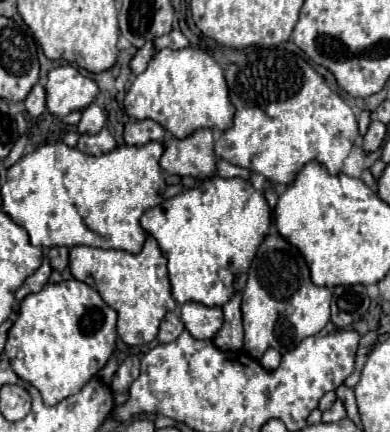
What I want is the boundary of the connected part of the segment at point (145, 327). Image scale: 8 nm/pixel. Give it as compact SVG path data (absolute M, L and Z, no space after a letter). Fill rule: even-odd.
M147 236L147 242L139 254L101 250L93 246L73 246L69 248L69 270L75 280L95 288L101 298L113 310L117 310L117 334L125 344L149 344L157 336L163 316L177 310L177 302L171 296L171 284L167 278L167 258L159 250L159 244L153 236Z

